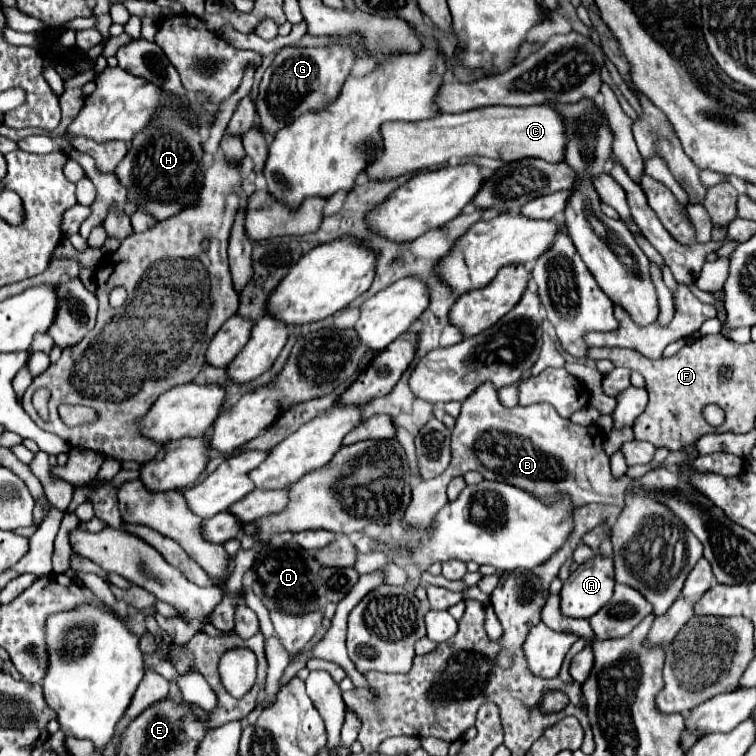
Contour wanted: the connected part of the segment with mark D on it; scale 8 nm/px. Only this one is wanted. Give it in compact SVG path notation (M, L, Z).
M270 543L266 545L256 559L254 565L254 593L262 599L268 611L284 611L290 615L306 615L314 611L322 611L328 603L338 603L346 597L346 593L356 585L358 573L352 569L324 569L318 571L320 565L312 559L310 553L296 547L290 549L290 543Z

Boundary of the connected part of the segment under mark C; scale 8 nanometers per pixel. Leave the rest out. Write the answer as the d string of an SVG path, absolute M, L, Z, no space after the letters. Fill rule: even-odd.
M550 105L478 107L478 109L464 111L464 113L442 113L434 119L416 121L416 123L392 121L392 123L382 125L382 135L384 135L384 147L376 151L374 161L366 169L370 179L392 179L392 177L400 177L404 173L416 171L416 169L444 165L450 159L458 161L458 159L474 157L474 155L502 159L502 161L518 161L518 159L534 157L534 159L544 159L548 163L560 163L560 161L564 161L564 151L566 151L566 143L568 143L566 129L564 129L564 117Z

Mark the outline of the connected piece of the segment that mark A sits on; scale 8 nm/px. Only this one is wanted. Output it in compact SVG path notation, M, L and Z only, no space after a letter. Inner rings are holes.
M594 555L570 573L560 591L560 609L566 617L588 619L610 601L614 585L614 561L604 555Z

